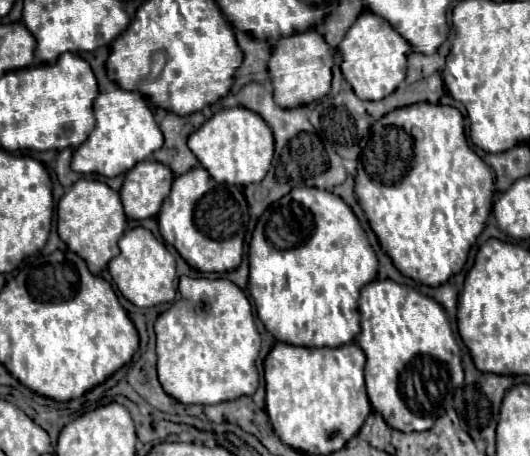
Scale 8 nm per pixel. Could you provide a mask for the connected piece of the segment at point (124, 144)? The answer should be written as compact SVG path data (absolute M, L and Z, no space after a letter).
M116 89L112 93L100 93L94 101L96 129L90 137L74 151L72 169L78 173L96 173L104 177L116 177L126 173L134 163L142 159L150 159L158 147L162 147L164 137L154 121L150 107L138 91Z

